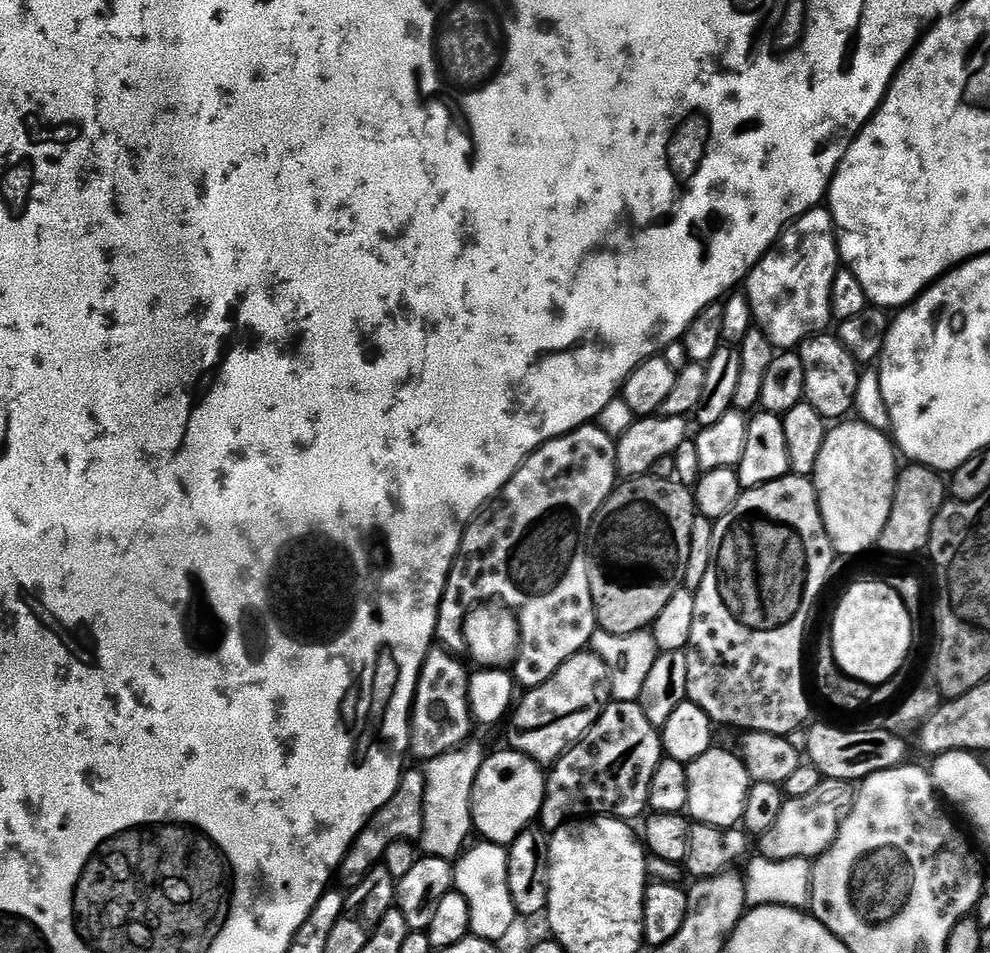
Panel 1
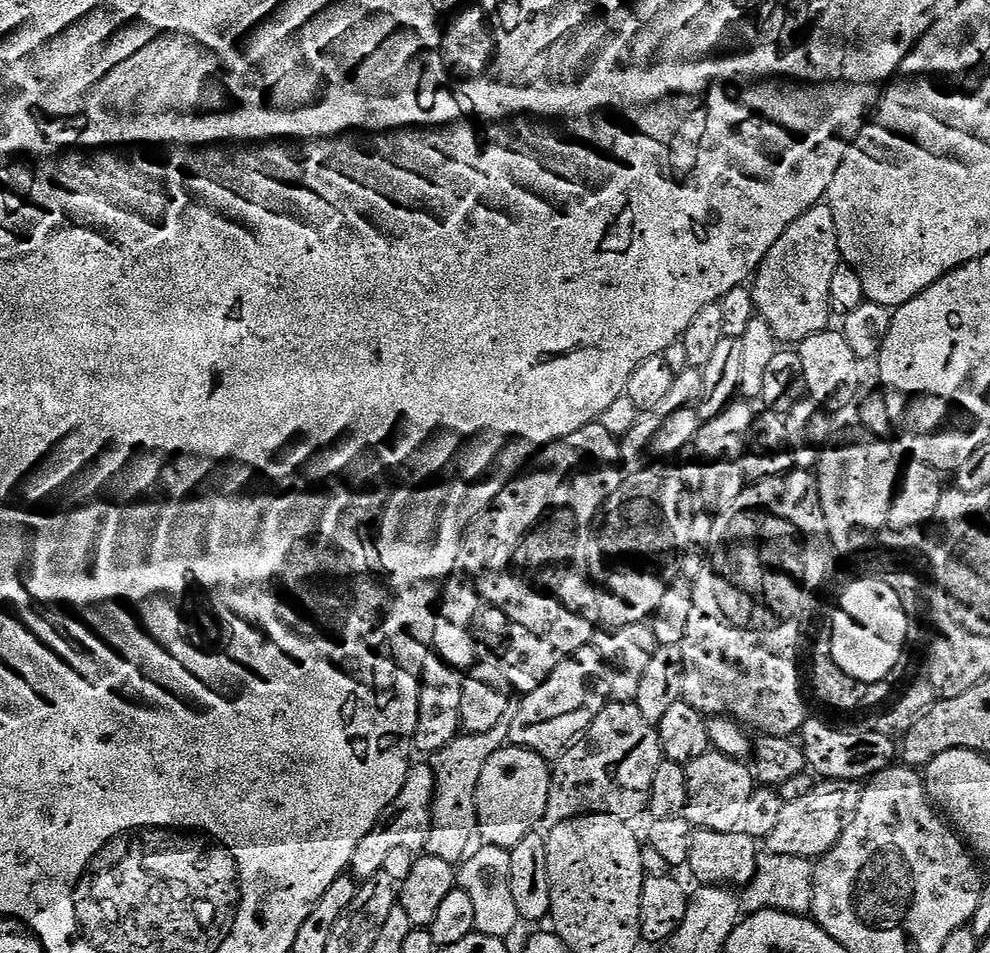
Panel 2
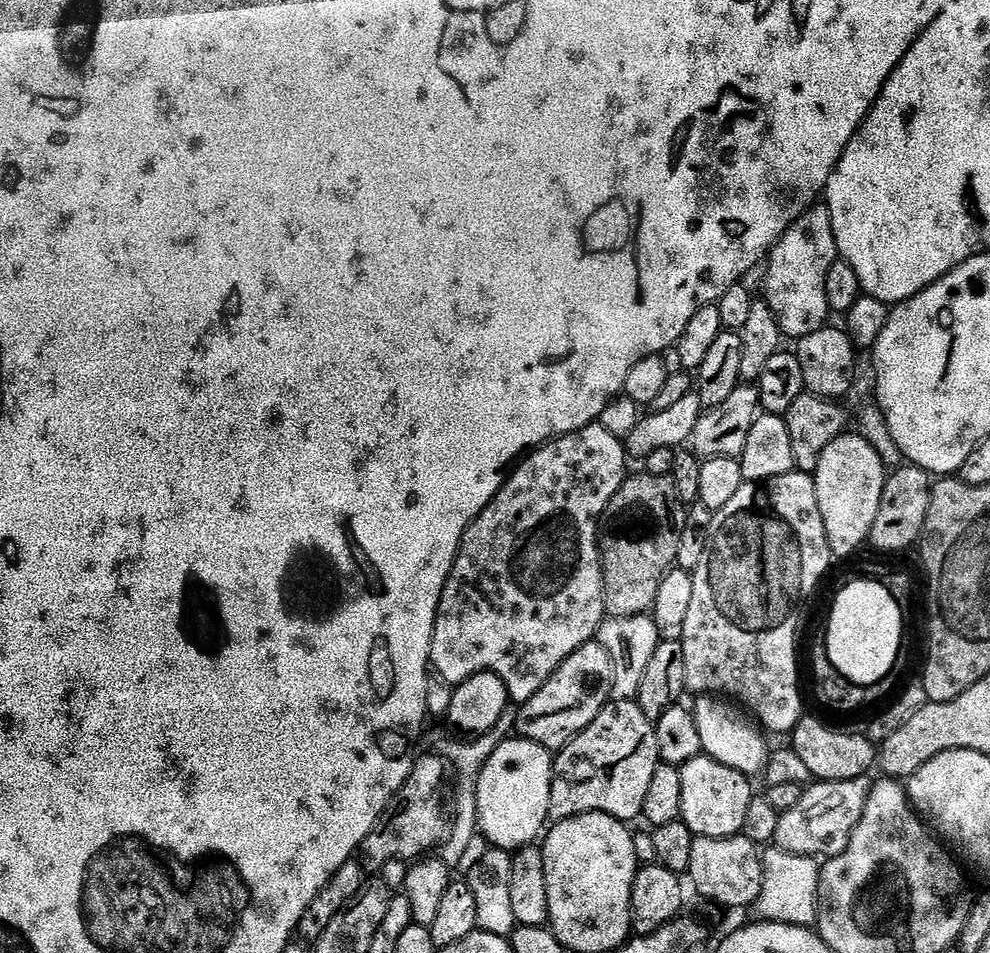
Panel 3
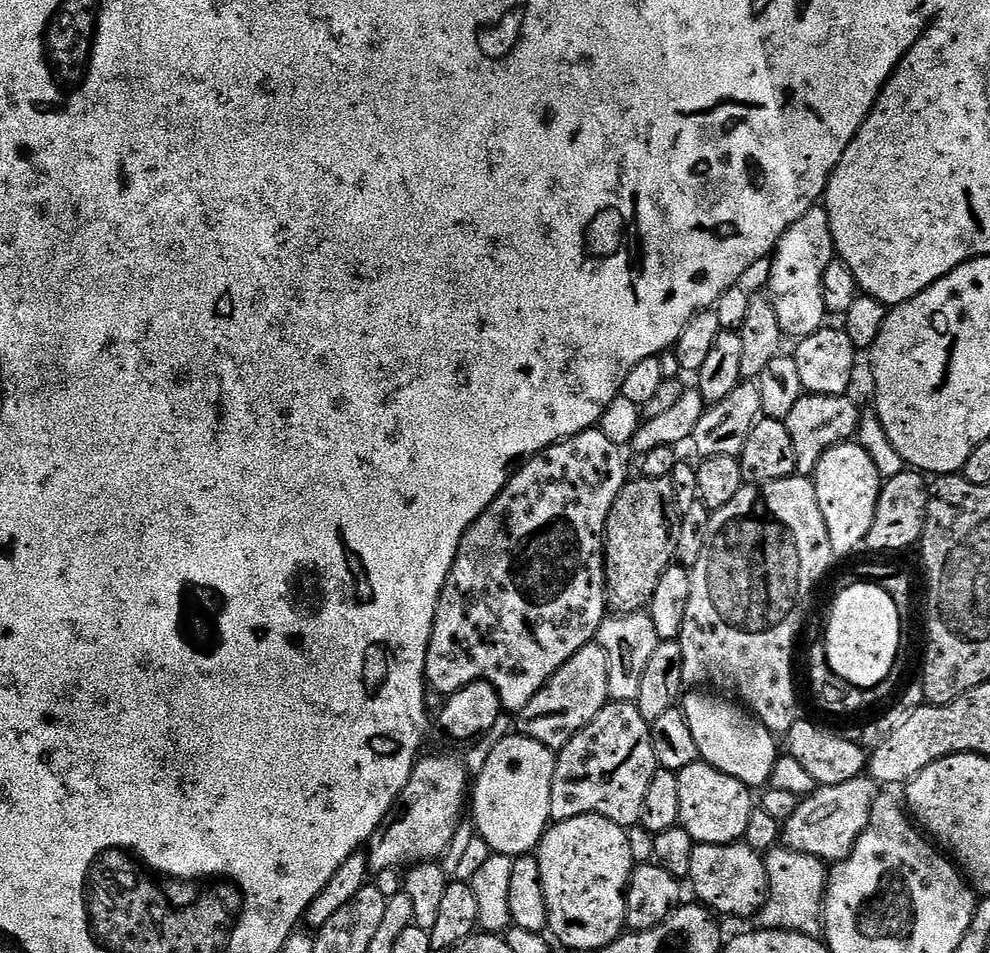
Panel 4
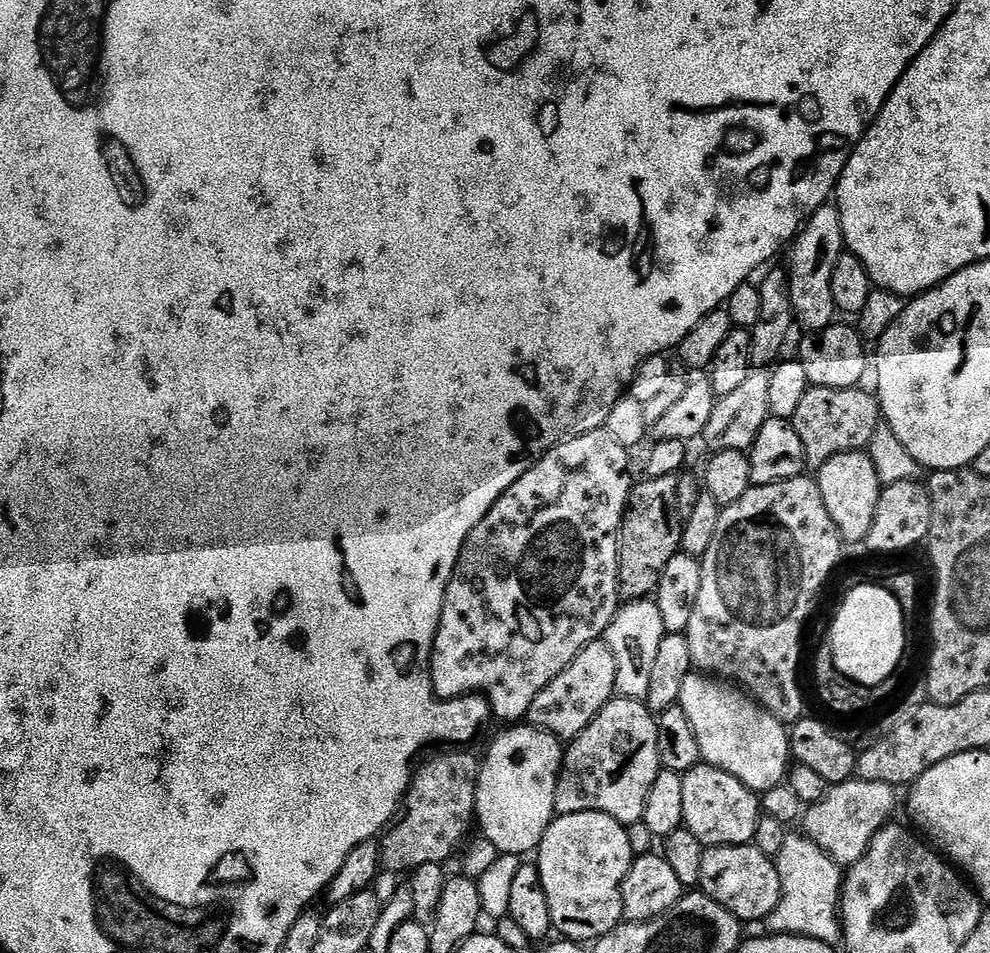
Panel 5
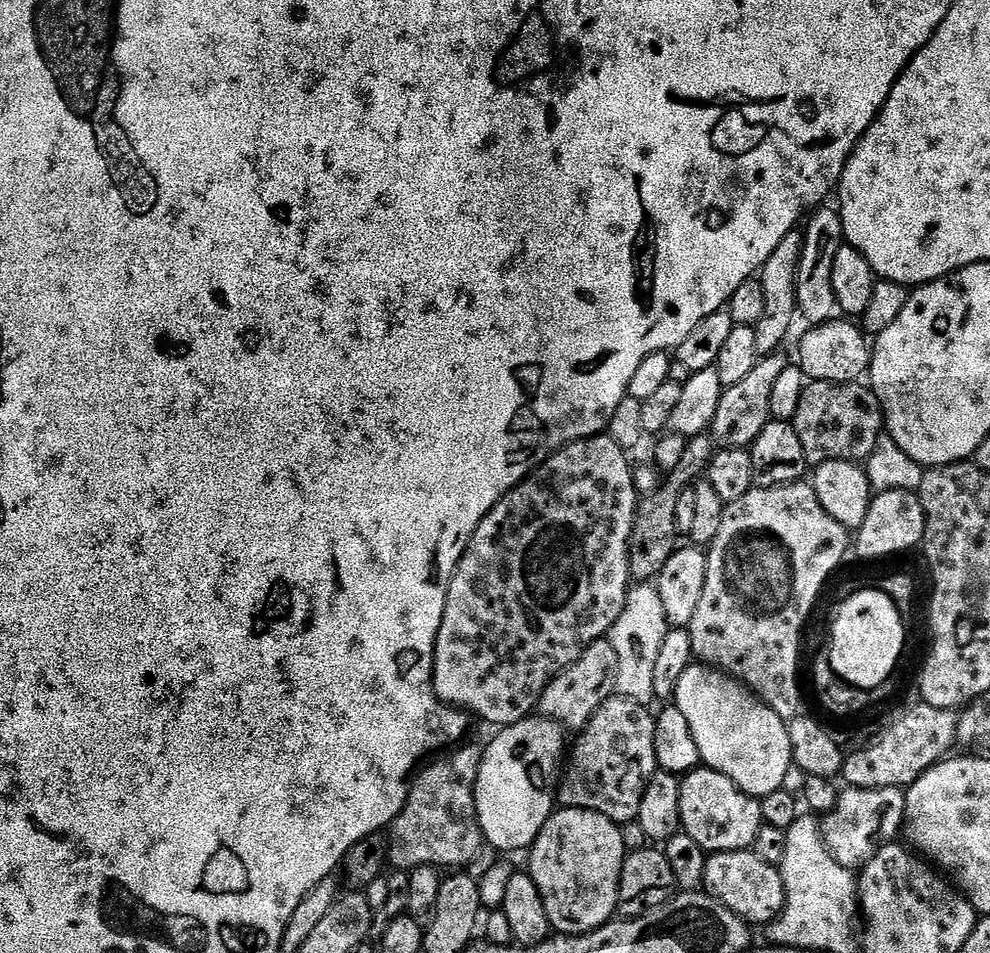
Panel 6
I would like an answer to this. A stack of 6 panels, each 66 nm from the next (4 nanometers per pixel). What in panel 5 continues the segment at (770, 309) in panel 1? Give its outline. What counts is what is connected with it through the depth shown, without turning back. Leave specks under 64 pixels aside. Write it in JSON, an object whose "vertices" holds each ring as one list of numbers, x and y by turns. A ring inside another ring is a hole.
{"vertices":[[829,202,808,217,802,231,791,245,792,268,787,269,788,289,792,295,792,311,795,319,808,332,827,328,837,319,838,309,832,293,832,276,845,251,842,234,842,218,835,203]]}

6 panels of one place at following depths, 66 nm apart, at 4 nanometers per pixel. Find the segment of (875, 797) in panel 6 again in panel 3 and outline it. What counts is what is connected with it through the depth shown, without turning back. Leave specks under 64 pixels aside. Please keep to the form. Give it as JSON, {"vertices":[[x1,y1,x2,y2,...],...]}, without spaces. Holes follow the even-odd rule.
{"vertices":[[863,775,853,780,825,780,813,783,805,791,802,802,794,806,794,810,780,813,774,839,775,847,790,854,817,858,831,858,842,854,850,846,850,838,872,793,873,781,868,779,867,775]]}

